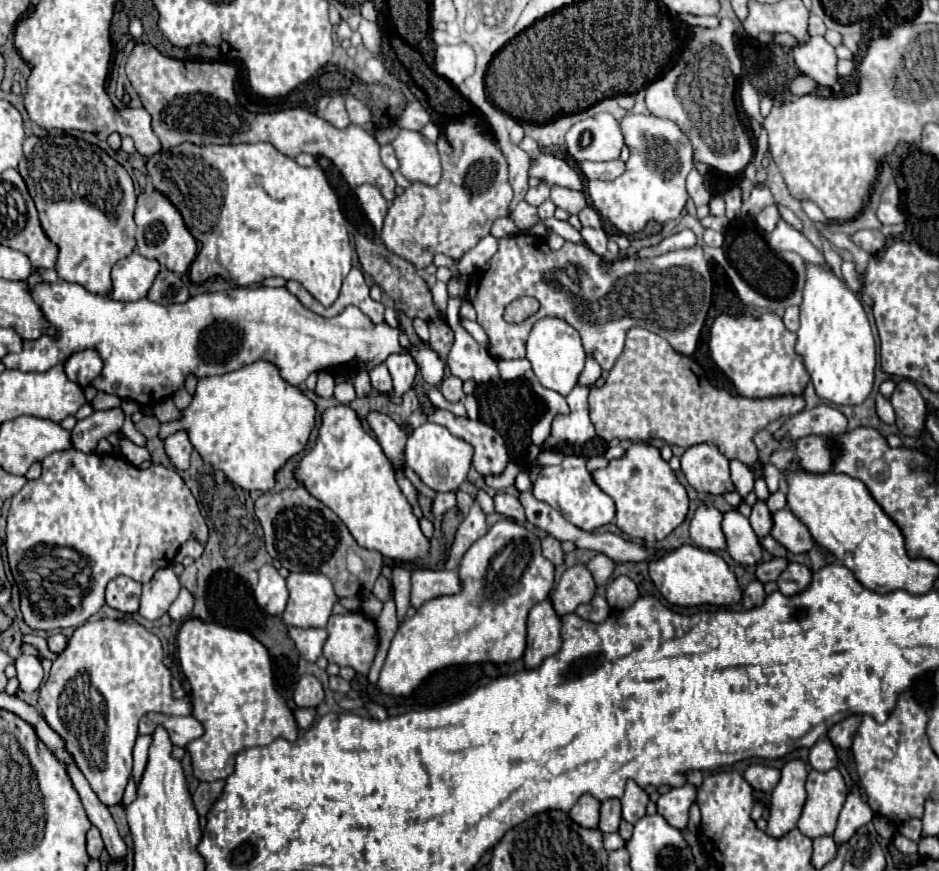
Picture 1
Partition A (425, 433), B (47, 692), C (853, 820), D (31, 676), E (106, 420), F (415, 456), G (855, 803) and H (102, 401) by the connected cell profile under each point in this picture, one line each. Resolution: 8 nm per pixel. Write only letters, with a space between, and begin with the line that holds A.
A F
B
C G
D
E
H

